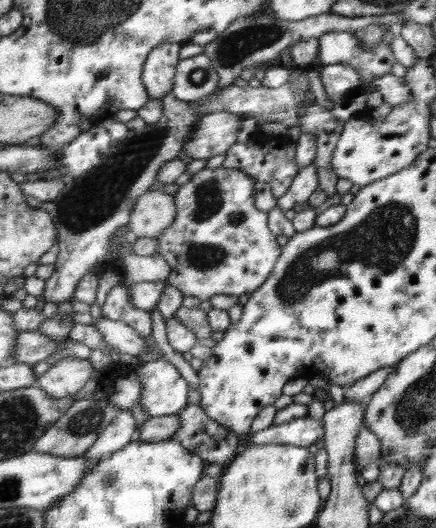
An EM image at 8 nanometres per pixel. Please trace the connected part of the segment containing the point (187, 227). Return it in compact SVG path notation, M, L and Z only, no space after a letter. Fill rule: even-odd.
M203 168L181 185L174 195L176 218L172 226L164 229L158 240L156 253L162 255L171 272L167 284L178 289L184 296L196 297L200 301L220 295L234 295L256 292L267 281L282 255L282 247L276 236L268 229L268 214L256 208L255 184L253 178L242 169Z

